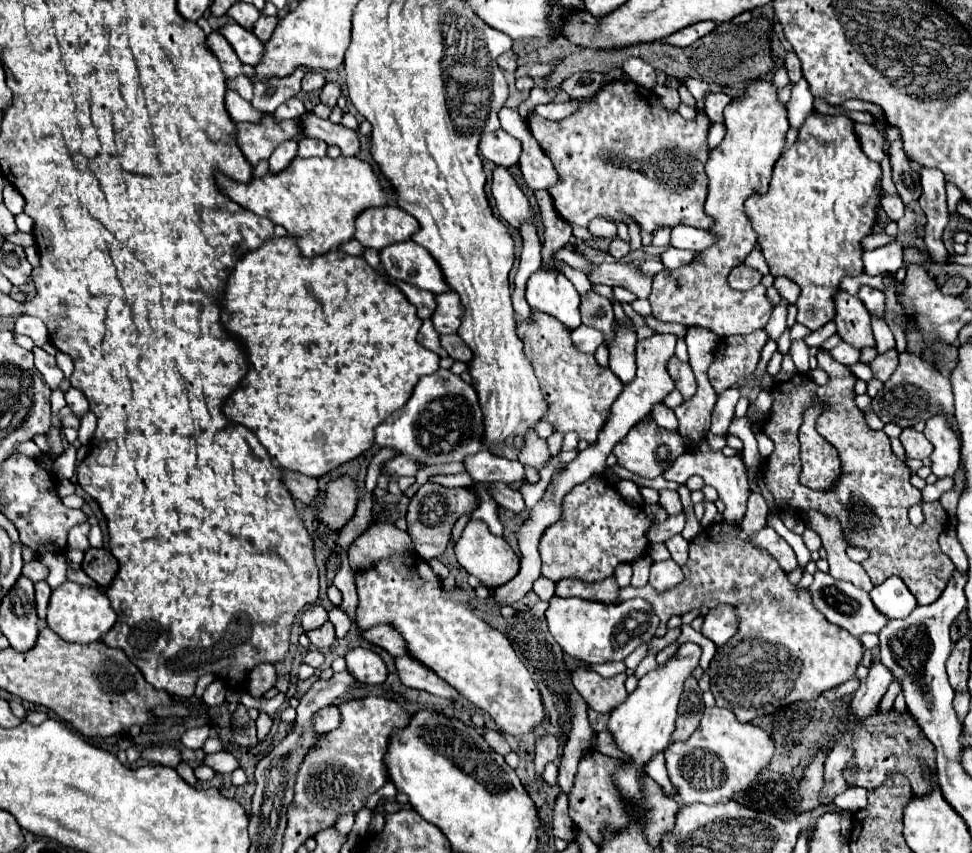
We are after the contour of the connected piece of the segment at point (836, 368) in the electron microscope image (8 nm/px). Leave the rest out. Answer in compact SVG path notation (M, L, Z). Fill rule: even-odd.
M818 350L818 368L830 376L830 382L826 386L818 386L808 374L796 374L792 380L780 382L772 388L772 398L774 398L772 410L762 426L762 432L776 446L774 452L762 464L766 490L774 496L774 502L782 512L804 516L812 510L818 510L826 518L836 518L844 528L844 538L848 546L854 546L852 538L856 536L856 532L858 530L866 532L874 520L874 530L868 530L866 534L858 534L858 538L854 538L854 542L858 542L860 548L868 550L868 558L864 560L864 570L868 572L872 584L878 586L894 574L904 580L904 584L912 590L920 606L932 604L946 588L946 582L950 580L950 574L954 570L952 560L938 546L940 532L944 532L944 528L947 528L949 516L940 502L922 500L922 492L910 484L910 474L906 464L894 456L890 448L890 438L882 430L876 432L866 424L864 414L858 410L854 402L856 376L844 364L830 358L828 350ZM820 392L828 392L830 398L828 410L822 400L812 400L812 404L804 410L804 422L802 422L802 406L810 402L810 394L822 396ZM914 504L920 504L926 516L926 522L920 528L912 526L908 520L908 508Z

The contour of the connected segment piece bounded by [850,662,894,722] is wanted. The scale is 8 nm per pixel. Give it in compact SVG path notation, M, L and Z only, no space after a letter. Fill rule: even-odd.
M880 662L870 668L870 678L866 678L866 682L860 684L860 688L856 690L850 702L850 708L858 722L862 722L864 718L870 718L878 710L878 704L892 680L894 678L890 670L886 670L886 666L882 666Z

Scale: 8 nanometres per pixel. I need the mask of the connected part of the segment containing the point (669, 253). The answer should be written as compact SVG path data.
M668 248L662 252L662 262L666 268L674 270L674 268L680 268L680 266L686 266L694 260L700 258L700 252L696 250L680 250L680 248Z

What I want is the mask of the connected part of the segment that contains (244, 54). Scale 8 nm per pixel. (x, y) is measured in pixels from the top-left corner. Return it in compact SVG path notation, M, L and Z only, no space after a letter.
M226 24L220 28L220 34L230 42L230 46L236 50L242 64L256 66L264 56L264 44L254 36L254 32L238 26L238 24Z

